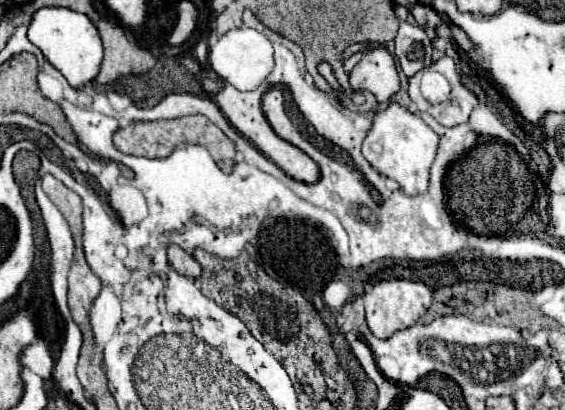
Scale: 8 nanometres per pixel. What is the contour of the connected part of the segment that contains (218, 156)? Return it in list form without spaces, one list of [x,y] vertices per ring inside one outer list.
[[[189,115],[189,117],[177,117],[177,119],[163,119],[163,121],[147,121],[147,123],[135,123],[119,129],[113,135],[113,145],[121,153],[129,155],[143,155],[143,157],[167,157],[175,145],[179,143],[195,143],[207,147],[215,163],[219,165],[221,171],[229,173],[233,169],[233,155],[235,155],[235,145],[233,141],[207,117],[203,115]]]

